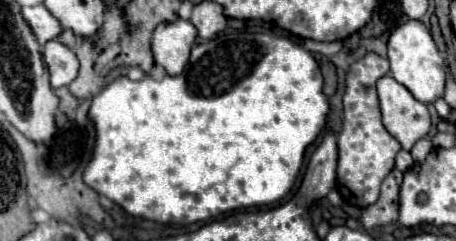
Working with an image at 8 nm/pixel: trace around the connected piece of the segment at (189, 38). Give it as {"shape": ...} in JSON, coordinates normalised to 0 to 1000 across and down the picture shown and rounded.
{"shape":[[[417,83],[351,100],[333,149],[333,224],[364,307],[395,307],[417,241],[417,199],[430,166],[430,116]]]}

